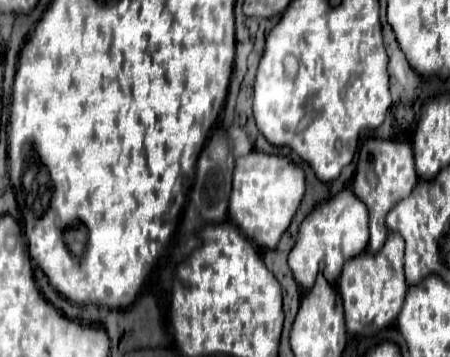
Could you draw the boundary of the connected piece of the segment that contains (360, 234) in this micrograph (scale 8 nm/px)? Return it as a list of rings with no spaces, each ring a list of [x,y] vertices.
[[[343,189],[333,199],[321,203],[299,227],[299,239],[289,253],[289,269],[293,279],[301,289],[311,289],[317,275],[323,275],[331,285],[337,283],[343,263],[351,257],[357,257],[365,251],[369,243],[369,225],[367,225],[367,207],[361,203],[351,189]]]

